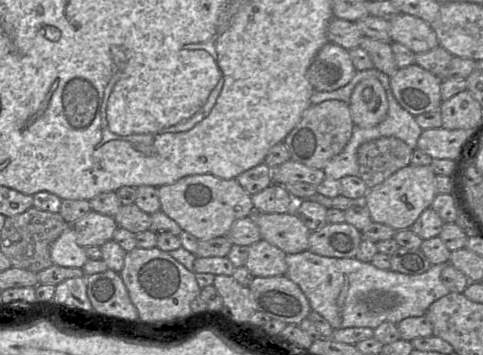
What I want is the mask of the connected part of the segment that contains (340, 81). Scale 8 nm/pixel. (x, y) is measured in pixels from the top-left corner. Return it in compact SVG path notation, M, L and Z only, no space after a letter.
M328 41L315 55L307 78L314 91L334 91L347 85L356 69L345 48Z

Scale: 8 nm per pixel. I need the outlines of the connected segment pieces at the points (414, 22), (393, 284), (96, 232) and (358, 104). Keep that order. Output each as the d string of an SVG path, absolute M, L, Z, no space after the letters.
M400 13L390 21L392 43L401 43L413 53L423 53L439 46L435 31L421 18Z
M308 249L300 253L286 255L286 263L287 271L285 275L301 288L310 303L311 309L322 315L334 330L351 327L375 329L383 322L398 324L408 317L420 317L426 314L433 302L450 293L441 281L441 273L449 263L431 265L422 274L403 274L391 269L379 269L371 262L362 262L357 258L325 257Z
M90 211L72 224L77 241L82 247L101 247L113 240L118 224L114 216Z
M375 78L360 81L350 98L353 123L360 128L370 128L387 116L388 100L381 82Z

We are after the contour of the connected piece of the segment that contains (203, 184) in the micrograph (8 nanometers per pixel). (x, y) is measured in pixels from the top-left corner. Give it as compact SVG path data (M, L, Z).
M212 174L188 175L173 184L159 187L161 211L198 240L226 236L234 223L254 213L252 196L237 179L223 179Z

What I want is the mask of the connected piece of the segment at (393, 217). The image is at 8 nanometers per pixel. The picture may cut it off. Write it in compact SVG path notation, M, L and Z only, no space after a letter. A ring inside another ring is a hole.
M409 164L389 176L381 184L370 188L362 201L373 222L382 223L396 231L410 229L424 210L431 207L437 195L436 174L430 165Z

